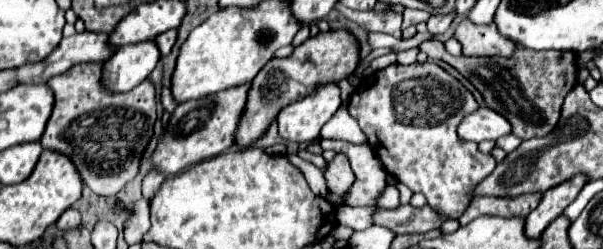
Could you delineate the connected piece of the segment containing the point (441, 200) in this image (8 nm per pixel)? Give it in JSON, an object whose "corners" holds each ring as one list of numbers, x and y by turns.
{"corners":[[429,60,409,66,393,62,387,68,363,78,349,100,349,114,359,122,359,128,365,132,371,150,379,156,385,170,413,192,421,192,431,208,449,218,459,218,465,212,475,184,495,170,495,160,491,154,481,154,475,142,463,142,457,136,457,126,461,124,463,116,469,116,475,112,475,108,479,108,479,104,473,94,437,62]]}

